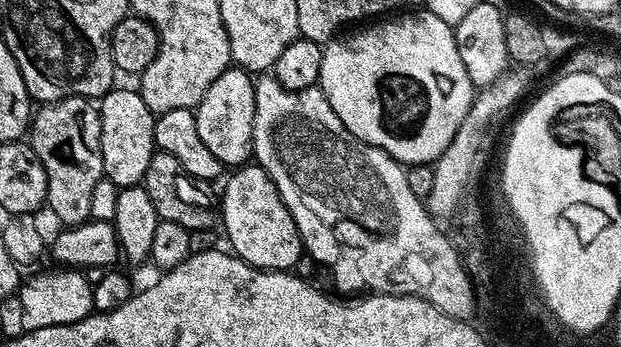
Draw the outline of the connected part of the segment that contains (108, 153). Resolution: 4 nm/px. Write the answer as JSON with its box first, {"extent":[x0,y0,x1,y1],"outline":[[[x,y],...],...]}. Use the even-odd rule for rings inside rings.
{"extent":[98,89,156,187],"outline":[[[112,89],[103,96],[98,104],[99,120],[101,121],[101,157],[103,158],[103,174],[109,181],[113,181],[116,187],[134,187],[142,184],[145,177],[145,169],[149,169],[151,156],[155,154],[155,121],[156,116],[145,105],[138,90],[119,91]]]}

